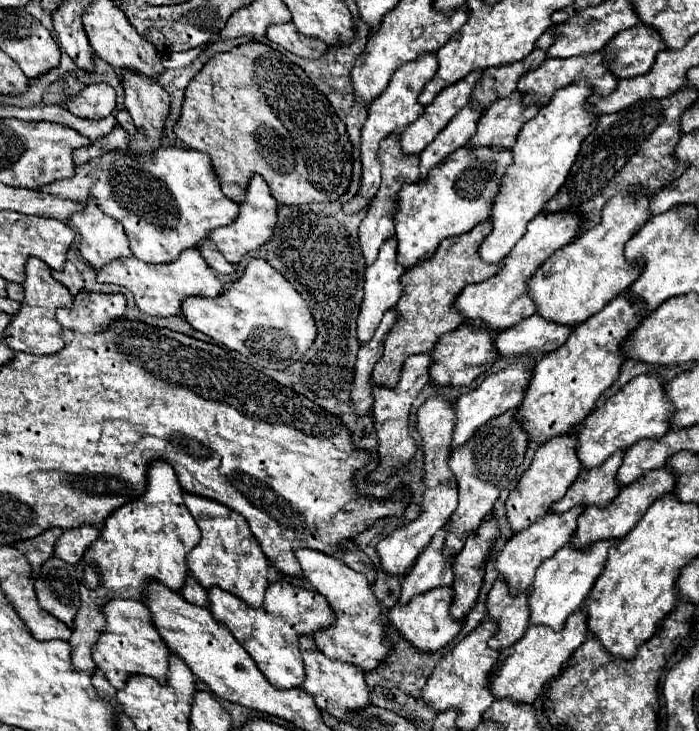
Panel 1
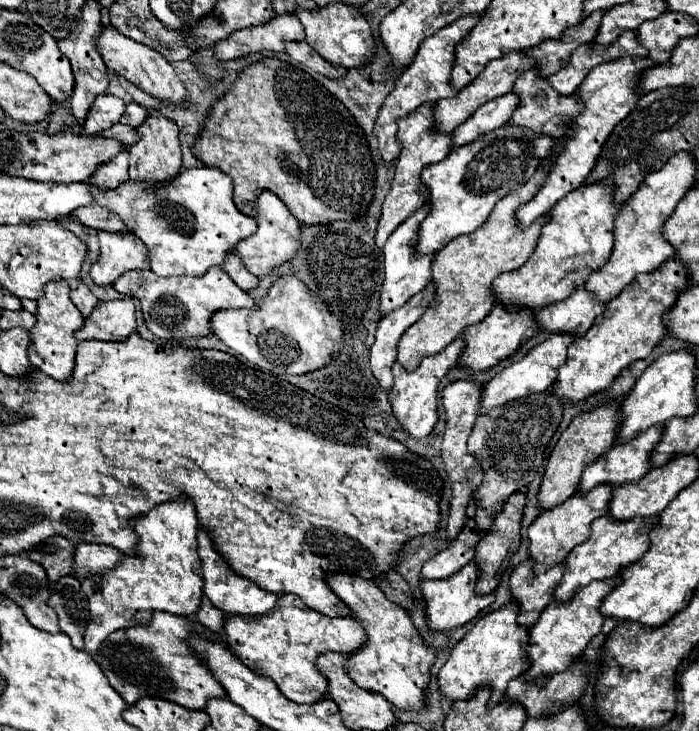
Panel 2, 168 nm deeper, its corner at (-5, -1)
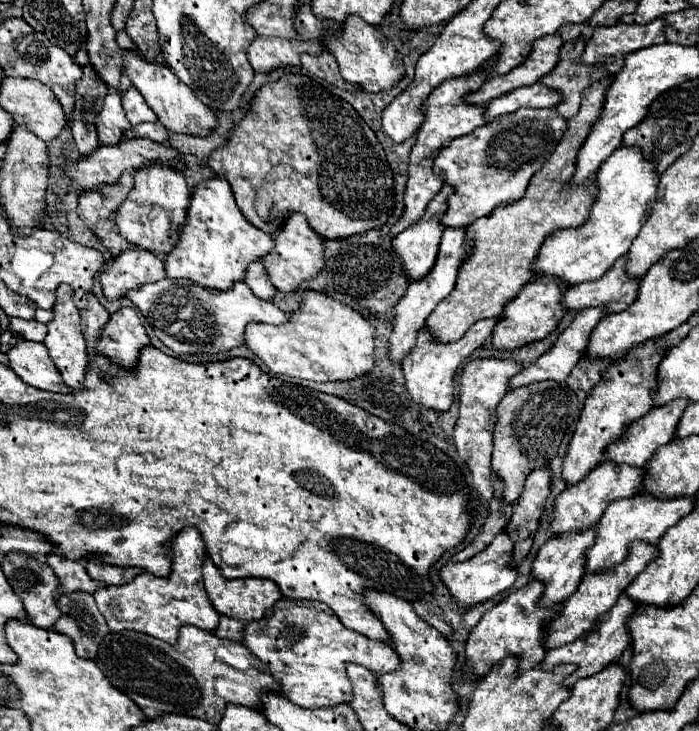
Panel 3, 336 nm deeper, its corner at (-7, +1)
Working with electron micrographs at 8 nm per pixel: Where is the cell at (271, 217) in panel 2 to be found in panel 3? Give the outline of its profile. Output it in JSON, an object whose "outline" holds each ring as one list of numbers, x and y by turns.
{"outline":[[292,214,290,220,282,226,280,232,274,234,276,248,270,256,264,256,260,262,266,266,270,282,284,294,292,294,304,280,314,278,324,268,324,244,322,238,310,228,308,220,302,214]]}

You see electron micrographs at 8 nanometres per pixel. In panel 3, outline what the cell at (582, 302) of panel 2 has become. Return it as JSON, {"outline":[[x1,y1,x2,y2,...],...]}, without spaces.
{"outline":[[622,256,602,280,594,280,594,284,576,284,570,286,564,304,568,310,590,308,590,306,610,306,610,312,626,310,638,296,638,278,628,278,626,274,628,256]]}

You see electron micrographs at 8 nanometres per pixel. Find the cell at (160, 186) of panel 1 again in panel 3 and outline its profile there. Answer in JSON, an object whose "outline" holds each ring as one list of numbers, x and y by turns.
{"outline":[[212,178,196,186,178,248,166,256,166,276,186,278,204,288,230,290,232,284,244,280,248,264,260,260,272,248,272,236,254,228,238,210,230,184,224,178]]}

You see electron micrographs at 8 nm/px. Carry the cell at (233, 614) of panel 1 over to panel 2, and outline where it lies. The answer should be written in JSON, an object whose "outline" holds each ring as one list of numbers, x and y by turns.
{"outline":[[280,594,272,614,226,614,224,636,230,650,244,664,264,676,270,676,278,684,280,692,298,704,310,704,326,696,324,676,316,670,316,658,322,652,354,652,366,642,362,626,352,616,324,616,292,594]]}

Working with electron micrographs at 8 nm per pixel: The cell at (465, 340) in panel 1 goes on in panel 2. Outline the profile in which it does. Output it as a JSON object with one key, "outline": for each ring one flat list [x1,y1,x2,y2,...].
{"outline":[[496,304,494,310,482,322,472,324,462,332,466,346,460,354,460,362,458,362,460,368,468,368,474,372,486,372,500,360,514,354,520,344,536,336,536,330,532,330,532,314,508,314,508,310,498,308,498,306,500,304]]}

